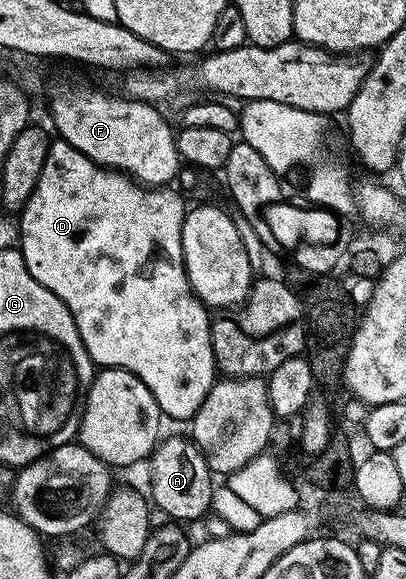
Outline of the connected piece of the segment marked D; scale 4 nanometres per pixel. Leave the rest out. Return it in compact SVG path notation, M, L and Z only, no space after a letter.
M54 141L51 142L48 149L48 157L44 157L44 169L40 173L40 181L36 181L36 189L32 193L32 197L28 197L28 201L22 207L20 212L22 220L19 221L18 227L22 230L20 250L28 265L28 273L32 273L32 277L36 277L36 281L40 281L40 285L44 285L44 289L56 293L56 297L60 297L60 301L64 301L64 305L68 305L68 313L72 313L72 317L76 321L80 341L84 341L84 349L88 349L88 357L91 361L99 368L119 367L140 377L140 381L144 381L144 385L148 385L152 397L156 397L156 405L160 405L163 416L167 420L186 419L186 421L190 421L200 409L200 405L204 405L204 397L208 397L212 385L216 382L216 368L212 353L212 337L210 336L212 315L206 304L199 302L194 291L191 290L186 277L186 266L182 260L182 226L186 220L187 210L188 203L177 190L171 189L169 186L148 187L137 183L136 180L131 179L128 175L123 175L120 171L111 171L108 167L101 167L98 163L93 163L91 159L84 157L84 153L80 153L80 149L72 149L72 145Z

